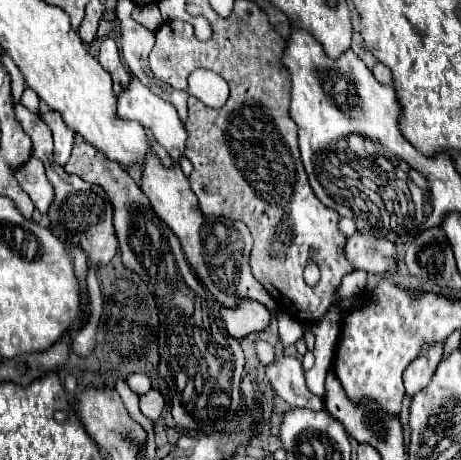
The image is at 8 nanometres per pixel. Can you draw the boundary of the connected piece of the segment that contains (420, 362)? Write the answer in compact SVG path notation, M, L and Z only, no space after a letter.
M435 345L435 347L431 347L423 357L417 357L417 359L405 369L403 381L405 381L405 395L407 395L409 399L411 399L415 393L423 391L423 389L431 383L431 377L435 375L437 365L439 365L441 359L443 359L443 345Z

